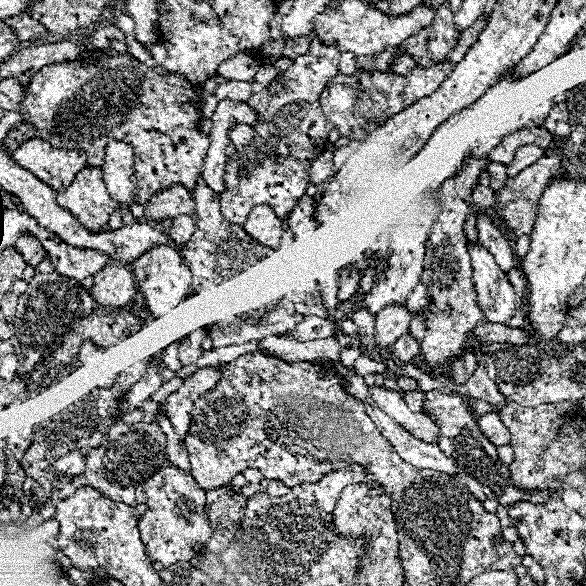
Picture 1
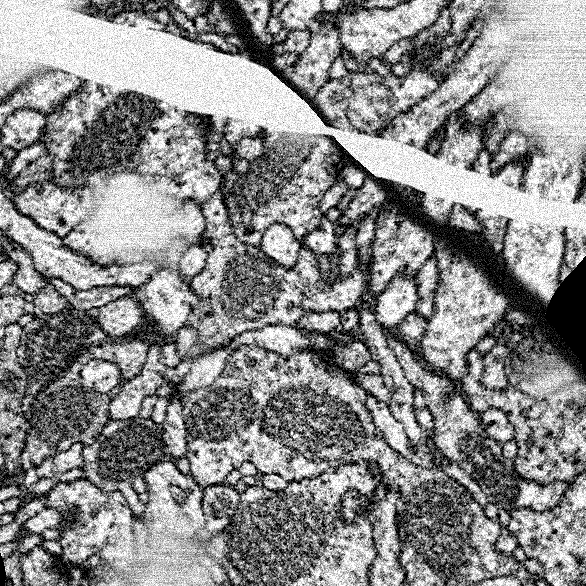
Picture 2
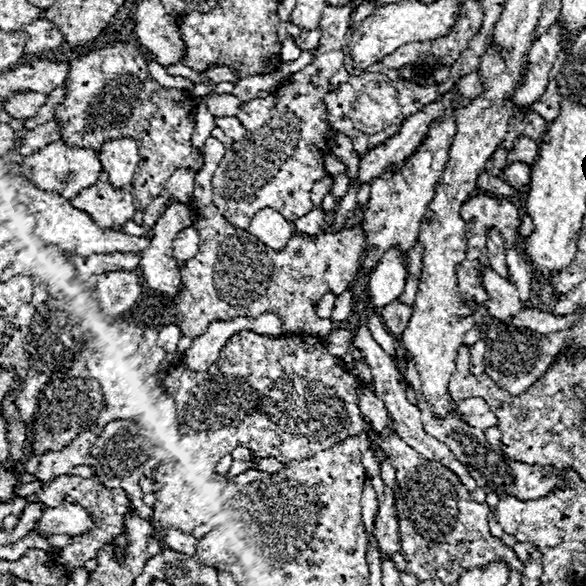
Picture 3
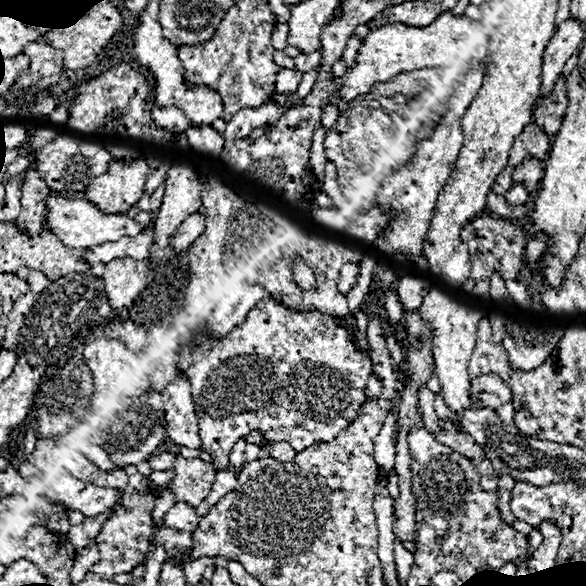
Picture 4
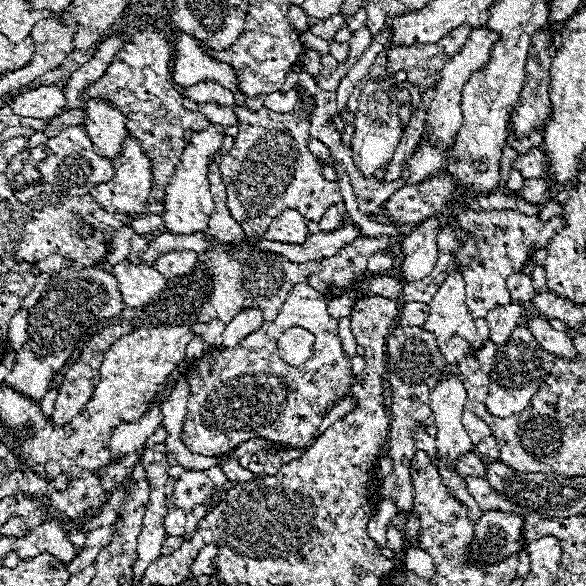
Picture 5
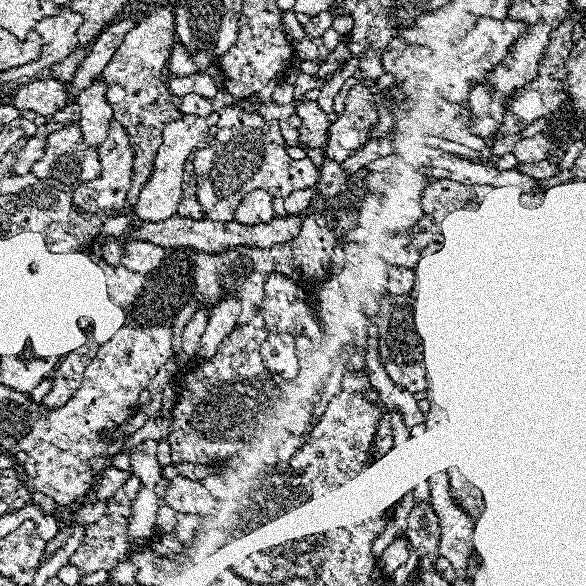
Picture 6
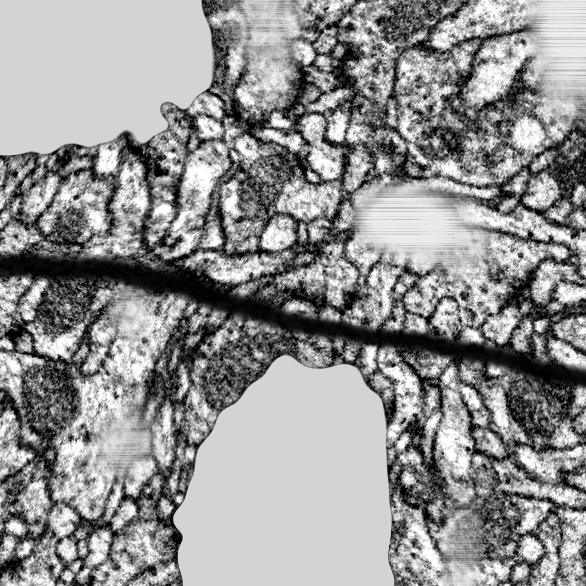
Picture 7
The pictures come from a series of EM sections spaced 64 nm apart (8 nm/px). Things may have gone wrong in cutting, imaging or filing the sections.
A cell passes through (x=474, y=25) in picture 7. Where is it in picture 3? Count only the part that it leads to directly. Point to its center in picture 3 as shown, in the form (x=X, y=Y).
(x=380, y=35)

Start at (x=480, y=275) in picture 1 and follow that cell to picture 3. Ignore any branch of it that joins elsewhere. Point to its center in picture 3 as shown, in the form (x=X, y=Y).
(x=504, y=303)

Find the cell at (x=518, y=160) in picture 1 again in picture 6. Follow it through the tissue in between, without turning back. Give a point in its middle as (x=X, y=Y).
(x=529, y=151)

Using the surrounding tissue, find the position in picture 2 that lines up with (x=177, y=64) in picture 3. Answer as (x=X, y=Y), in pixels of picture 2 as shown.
(x=210, y=24)

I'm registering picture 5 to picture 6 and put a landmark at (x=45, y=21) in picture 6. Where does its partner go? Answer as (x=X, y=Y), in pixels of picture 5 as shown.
(x=45, y=27)

